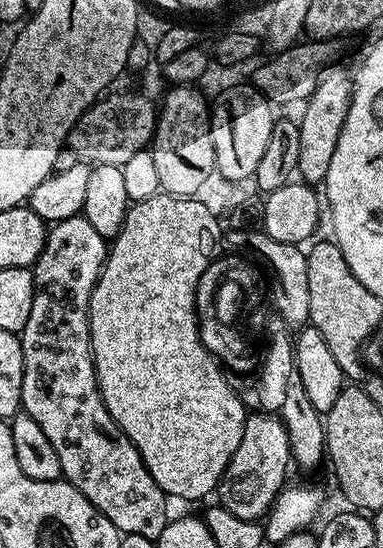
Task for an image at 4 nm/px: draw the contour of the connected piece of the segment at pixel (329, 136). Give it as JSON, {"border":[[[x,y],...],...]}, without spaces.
{"border":[[[330,68],[318,80],[315,91],[308,101],[304,102],[305,114],[299,117],[301,127],[299,131],[299,177],[304,184],[314,187],[324,182],[327,167],[331,167],[331,159],[335,155],[335,147],[339,143],[339,135],[343,131],[343,123],[347,119],[347,111],[353,98],[353,77],[345,74],[341,69],[332,69]]]}

